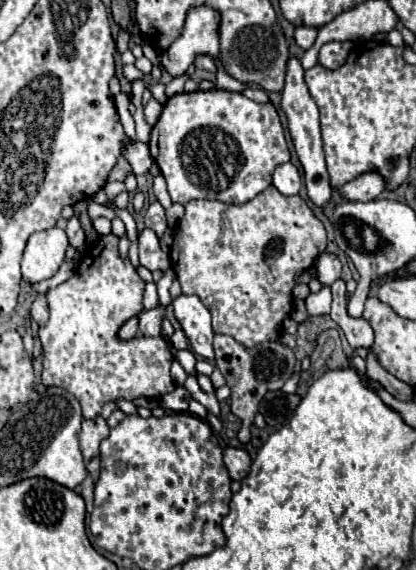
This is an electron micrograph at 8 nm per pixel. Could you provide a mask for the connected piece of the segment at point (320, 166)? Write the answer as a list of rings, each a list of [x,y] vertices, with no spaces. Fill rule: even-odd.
[[[298,59],[288,61],[288,73],[286,73],[286,87],[282,91],[282,111],[286,113],[288,131],[294,143],[294,149],[298,153],[298,159],[304,169],[304,185],[308,191],[310,201],[316,207],[326,207],[332,201],[332,185],[328,179],[326,163],[324,163],[324,151],[322,151],[322,137],[320,137],[320,121],[318,121],[318,107],[310,99],[308,87],[304,83],[304,69]]]

